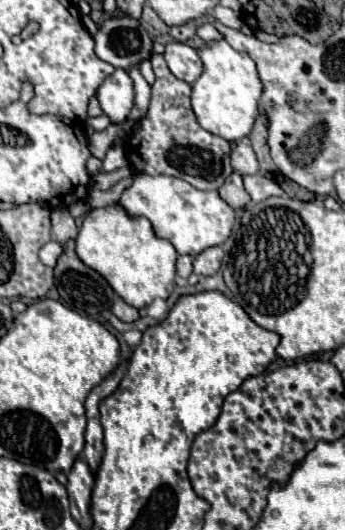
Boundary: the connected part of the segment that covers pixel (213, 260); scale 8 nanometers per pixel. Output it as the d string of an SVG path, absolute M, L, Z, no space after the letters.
M213 246L213 248L207 248L203 250L195 262L193 262L193 272L195 274L201 274L201 276L211 276L219 270L221 266L221 260L223 260L223 250L219 246Z

